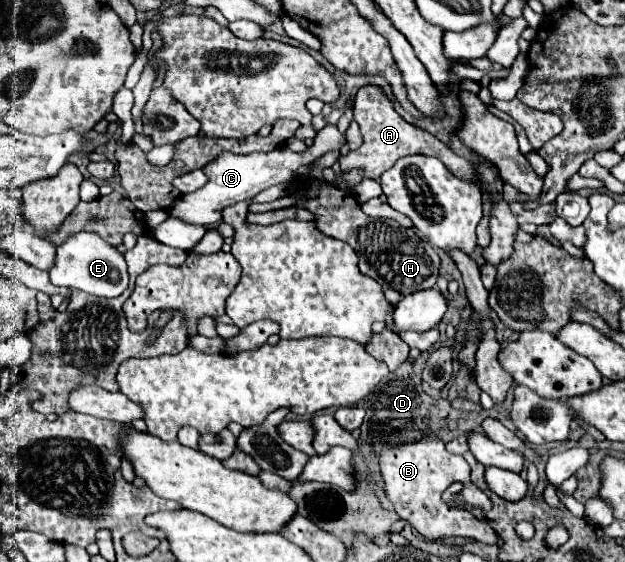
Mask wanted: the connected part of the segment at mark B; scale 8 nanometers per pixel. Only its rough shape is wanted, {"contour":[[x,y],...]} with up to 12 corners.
{"contour":[[425,437],[381,455],[397,515],[425,539],[497,545],[487,521],[441,493],[469,465]]}

